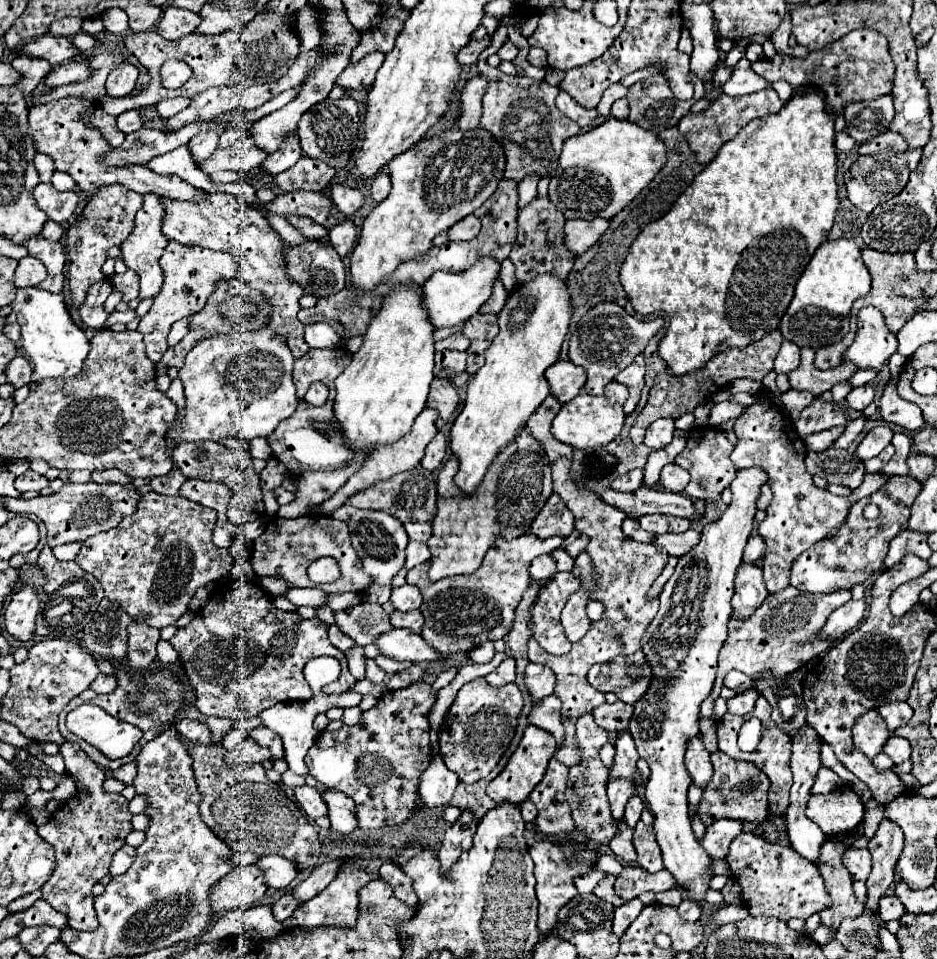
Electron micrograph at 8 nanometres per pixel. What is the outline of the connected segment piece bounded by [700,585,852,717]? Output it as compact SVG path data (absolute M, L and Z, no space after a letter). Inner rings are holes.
M790 585L780 593L768 595L764 603L748 619L732 617L728 623L728 639L720 649L714 689L708 695L708 699L704 699L700 715L712 717L714 701L718 699L722 689L722 679L730 669L740 669L748 677L754 677L764 669L772 669L776 677L782 677L800 669L812 657L826 653L834 645L834 639L822 639L818 635L826 625L828 615L848 599L852 599L852 595L846 589L822 595L822 593L804 593Z

